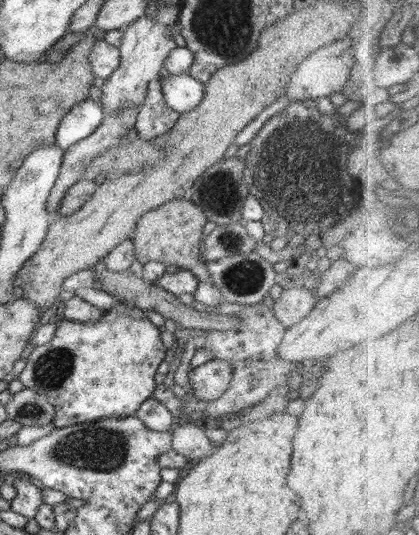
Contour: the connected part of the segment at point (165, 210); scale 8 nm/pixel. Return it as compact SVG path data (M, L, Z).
M188 196L164 203L140 216L133 231L132 243L136 248L136 260L145 264L159 261L165 266L177 265L191 271L199 281L210 281L210 273L205 262L200 260L202 229L208 222L202 208Z

